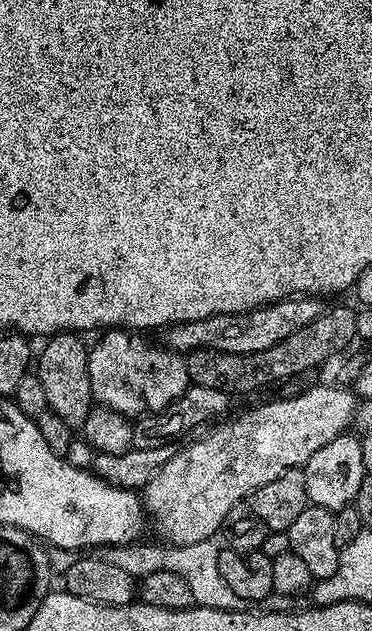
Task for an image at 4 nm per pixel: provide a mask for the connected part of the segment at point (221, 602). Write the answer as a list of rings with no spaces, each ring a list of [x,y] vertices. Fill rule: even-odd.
[[[213,540],[192,543],[191,545],[172,545],[163,547],[158,545],[142,545],[135,543],[125,547],[106,547],[101,550],[102,560],[116,563],[123,571],[128,571],[136,579],[152,575],[152,571],[176,571],[184,583],[192,590],[194,605],[204,609],[232,609],[242,611],[247,608],[248,602],[240,599],[228,587],[228,583],[220,575],[219,546],[214,546]]]

